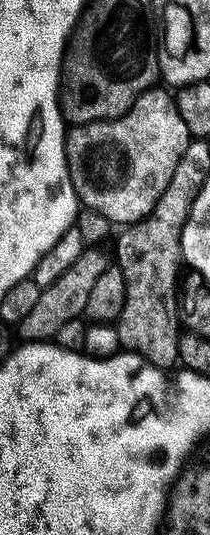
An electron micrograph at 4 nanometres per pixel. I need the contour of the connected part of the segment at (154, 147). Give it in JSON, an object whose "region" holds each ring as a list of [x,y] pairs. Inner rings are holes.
{"region":[[[165,89],[145,90],[122,118],[107,122],[89,122],[83,126],[70,126],[66,131],[66,167],[78,194],[79,203],[87,210],[100,212],[112,224],[129,224],[147,218],[160,200],[168,180],[172,178],[180,156],[192,141],[184,120],[176,108],[173,97]]]}

